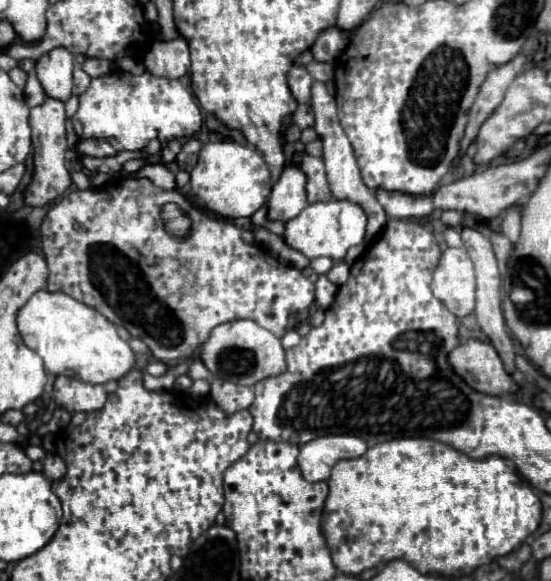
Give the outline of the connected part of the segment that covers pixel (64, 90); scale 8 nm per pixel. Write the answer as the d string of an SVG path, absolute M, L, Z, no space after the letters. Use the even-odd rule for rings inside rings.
M53 48L37 60L37 78L47 96L67 102L73 88L73 54L67 48Z

